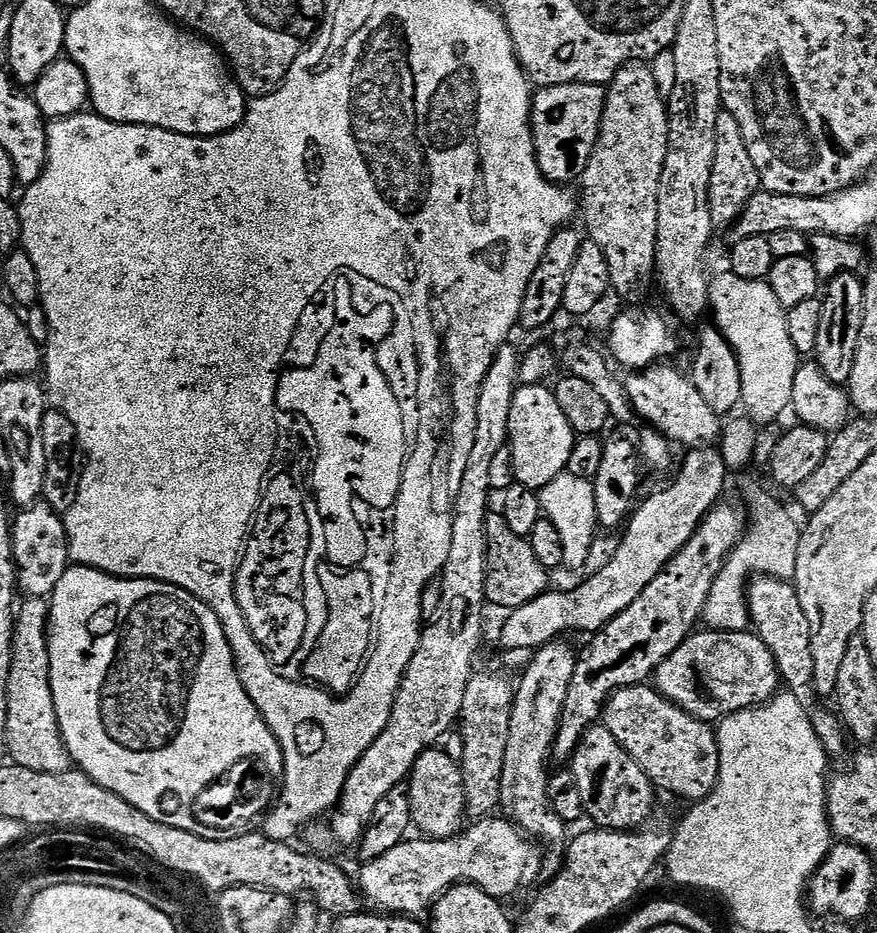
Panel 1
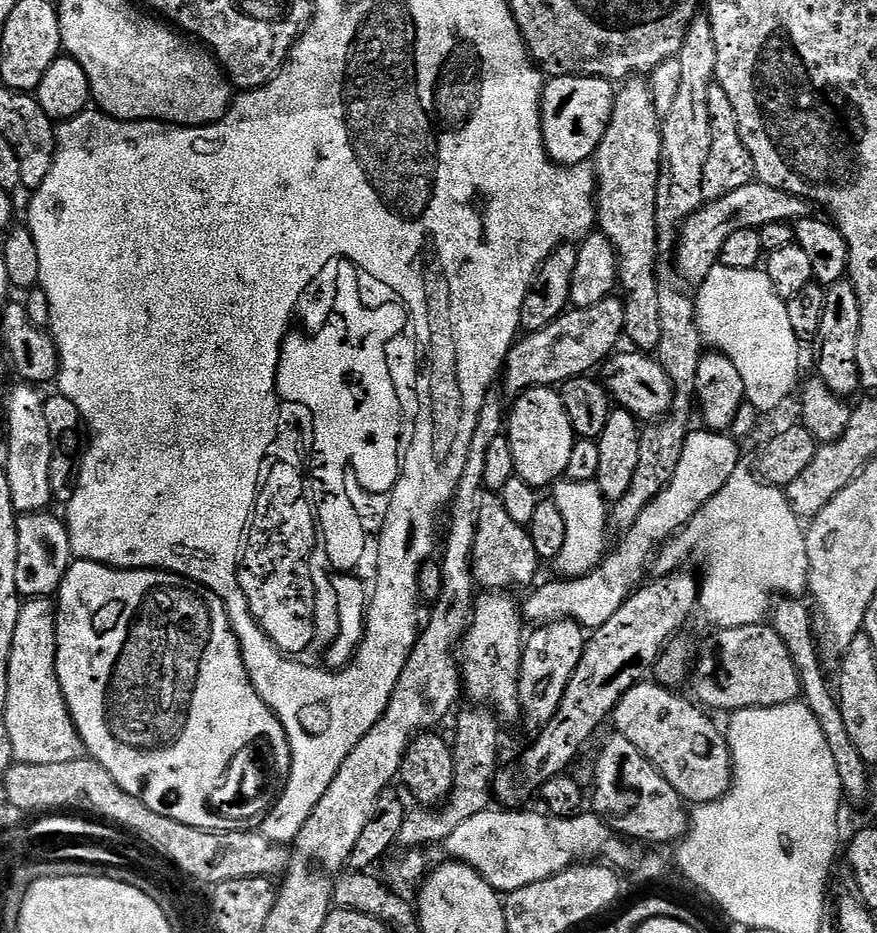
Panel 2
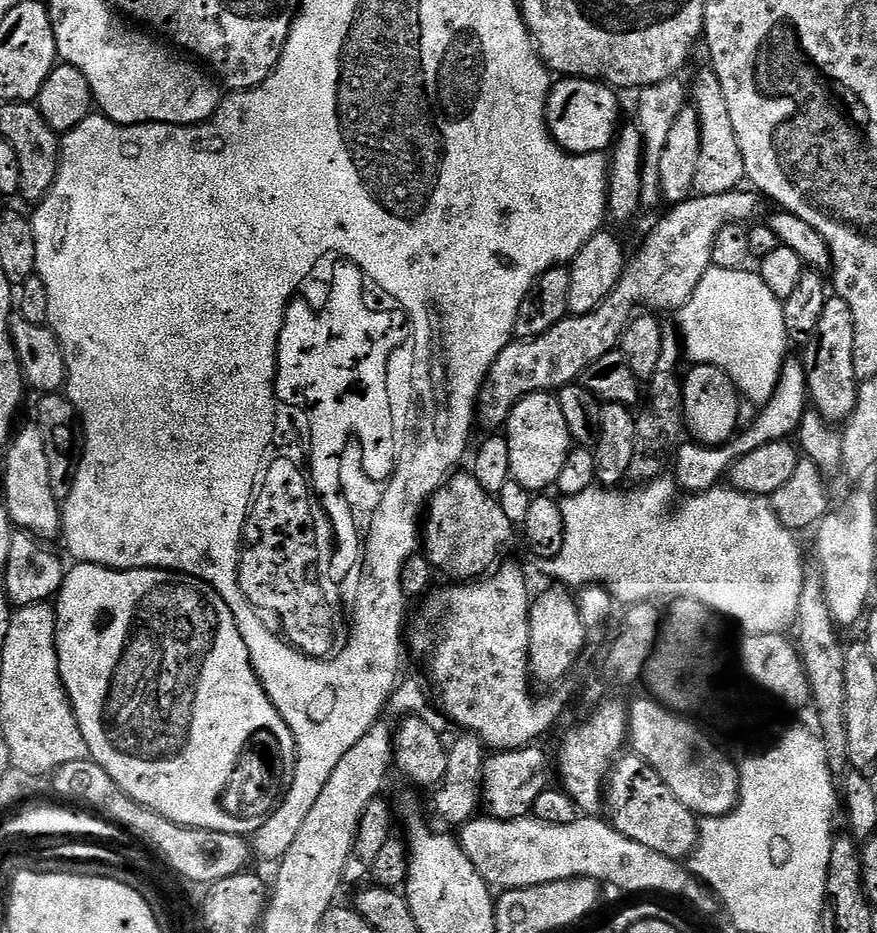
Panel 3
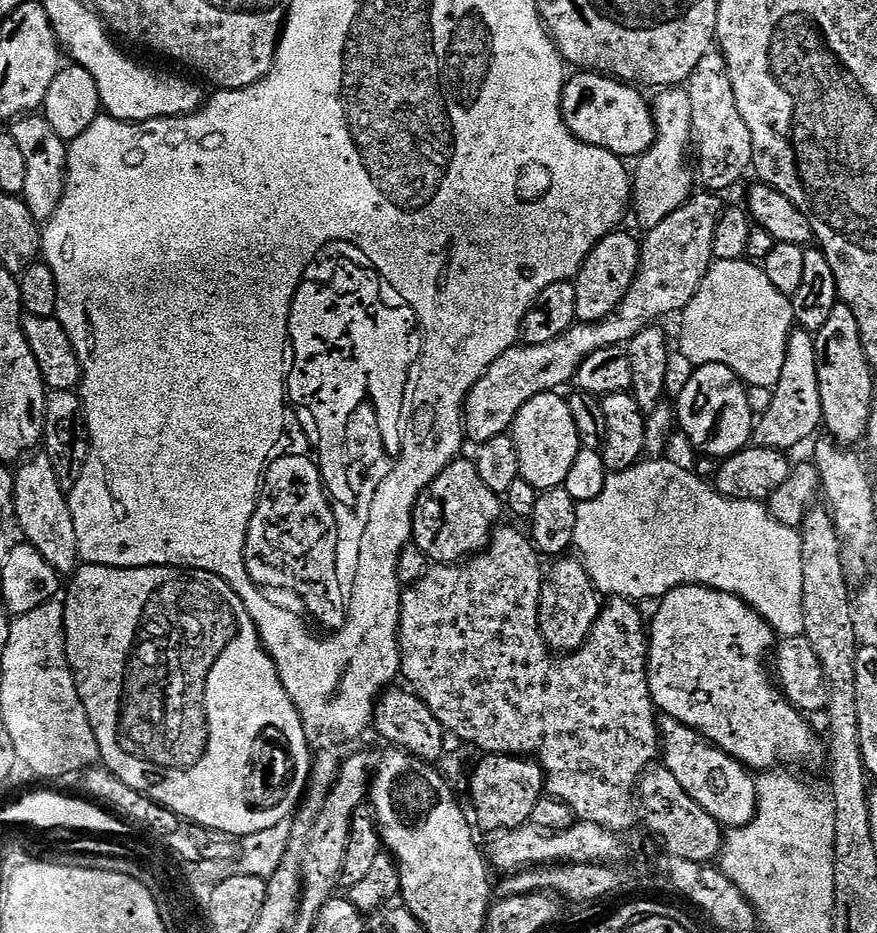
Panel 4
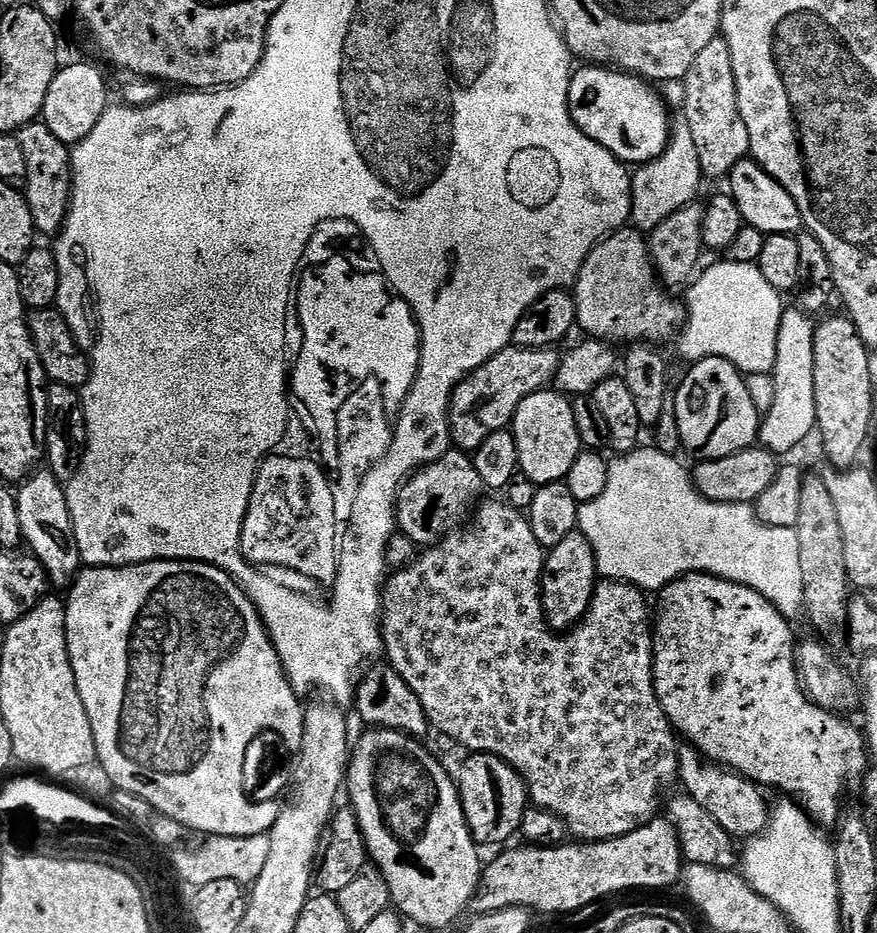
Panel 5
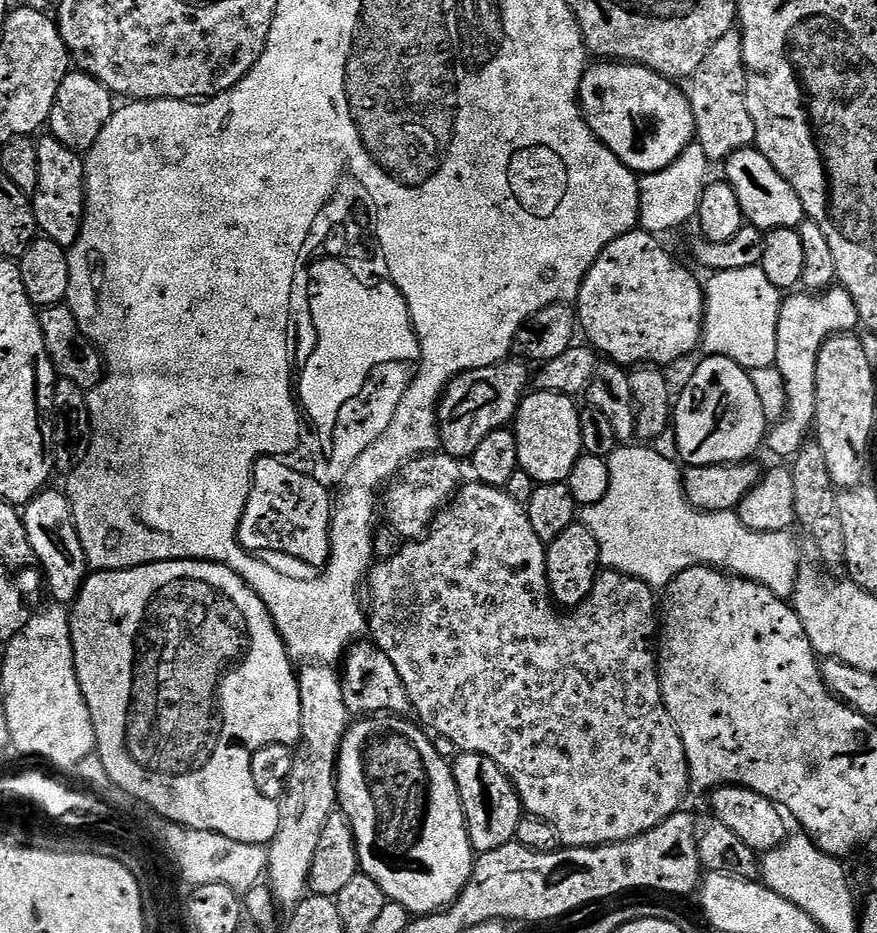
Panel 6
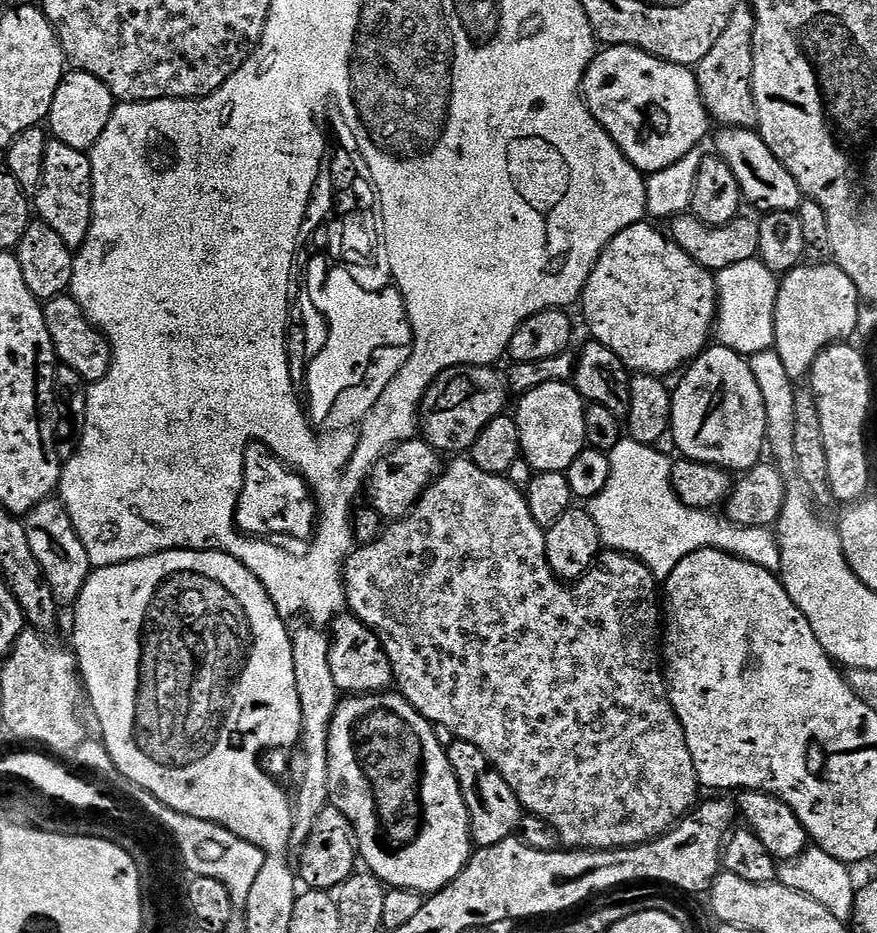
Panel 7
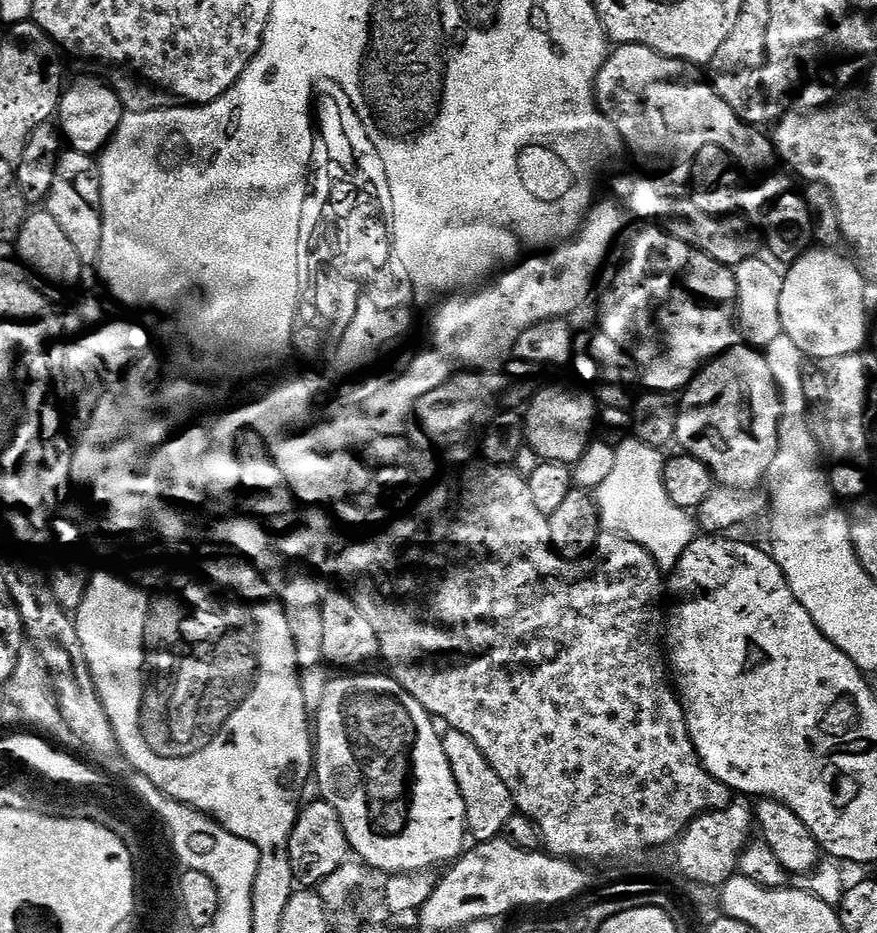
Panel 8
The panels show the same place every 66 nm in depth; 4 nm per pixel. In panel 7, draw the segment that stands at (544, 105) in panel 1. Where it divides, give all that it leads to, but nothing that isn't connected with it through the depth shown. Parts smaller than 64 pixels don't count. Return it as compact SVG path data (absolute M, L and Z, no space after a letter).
M614 44L597 51L584 75L582 95L592 117L607 130L610 138L614 138L625 158L645 174L673 166L684 155L699 149L700 143L708 136L710 117L700 94L695 71L683 64L659 60L657 56L634 46Z

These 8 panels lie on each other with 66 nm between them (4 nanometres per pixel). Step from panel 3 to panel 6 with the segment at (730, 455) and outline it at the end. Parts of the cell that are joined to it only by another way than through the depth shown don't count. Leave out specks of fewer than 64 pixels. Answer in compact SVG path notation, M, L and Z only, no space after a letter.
M839 286L821 292L799 292L787 295L781 301L778 334L775 340L774 366L782 375L787 394L787 410L782 419L769 427L765 445L776 455L789 459L800 451L816 418L817 355L828 337L851 333L859 325L859 316L849 292Z

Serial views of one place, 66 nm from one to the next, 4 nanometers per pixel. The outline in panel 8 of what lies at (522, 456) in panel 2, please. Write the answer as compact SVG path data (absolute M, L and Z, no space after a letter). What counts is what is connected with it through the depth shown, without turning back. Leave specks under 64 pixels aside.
M541 387L526 405L523 413L526 444L539 454L541 461L574 465L593 439L598 424L598 404L587 391L576 388Z

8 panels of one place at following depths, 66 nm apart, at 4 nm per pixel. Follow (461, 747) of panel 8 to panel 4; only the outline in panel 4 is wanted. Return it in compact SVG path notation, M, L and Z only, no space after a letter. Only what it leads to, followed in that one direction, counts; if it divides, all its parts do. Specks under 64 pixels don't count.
M484 754L479 758L468 784L468 796L476 811L475 827L484 828L485 833L525 827L532 819L534 806L546 792L546 777L540 765L531 758L519 756Z

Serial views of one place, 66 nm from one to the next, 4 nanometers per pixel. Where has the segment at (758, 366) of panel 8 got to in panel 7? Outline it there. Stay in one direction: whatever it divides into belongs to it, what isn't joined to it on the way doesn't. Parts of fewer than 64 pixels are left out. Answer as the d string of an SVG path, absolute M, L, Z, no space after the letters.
M709 346L687 365L680 378L680 385L674 388L674 396L678 401L678 428L680 424L679 455L703 464L717 464L732 474L747 473L755 464L761 463L763 456L760 455L766 452L768 440L766 402L762 400L758 378L754 378L754 370L750 370L748 360L729 348Z

